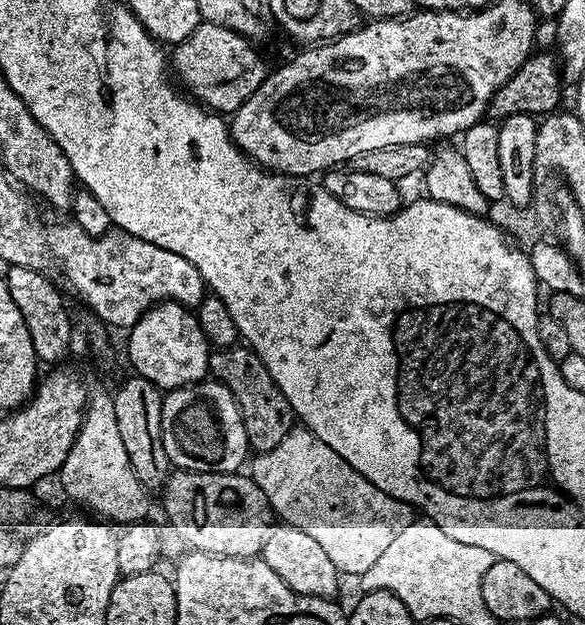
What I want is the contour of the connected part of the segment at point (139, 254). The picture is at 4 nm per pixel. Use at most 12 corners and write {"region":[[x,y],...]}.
{"region":[[117,228],[49,235],[82,272],[99,323],[135,326],[160,302],[197,308],[206,282],[184,256]]}

